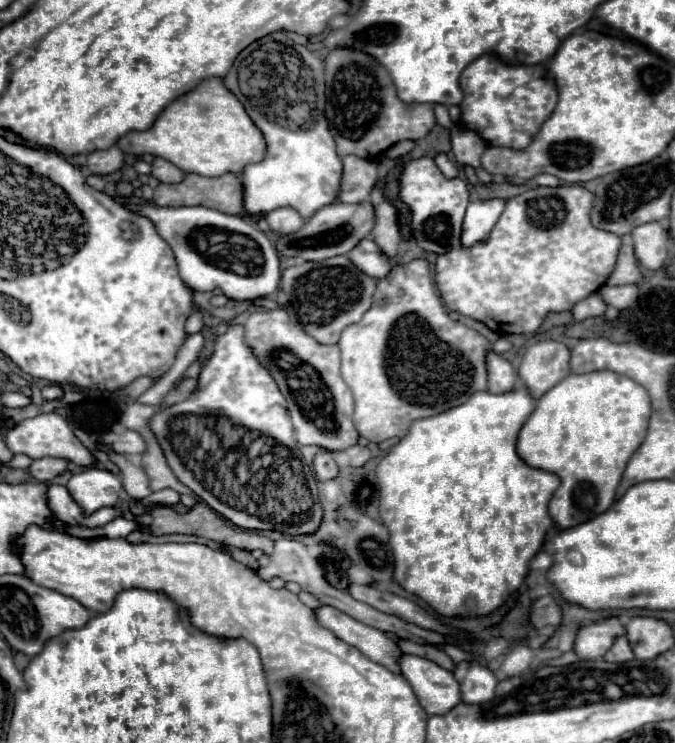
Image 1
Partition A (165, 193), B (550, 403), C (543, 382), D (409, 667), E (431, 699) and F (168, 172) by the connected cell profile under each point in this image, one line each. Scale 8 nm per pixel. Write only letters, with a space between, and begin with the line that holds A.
A
B
C
D E
F

